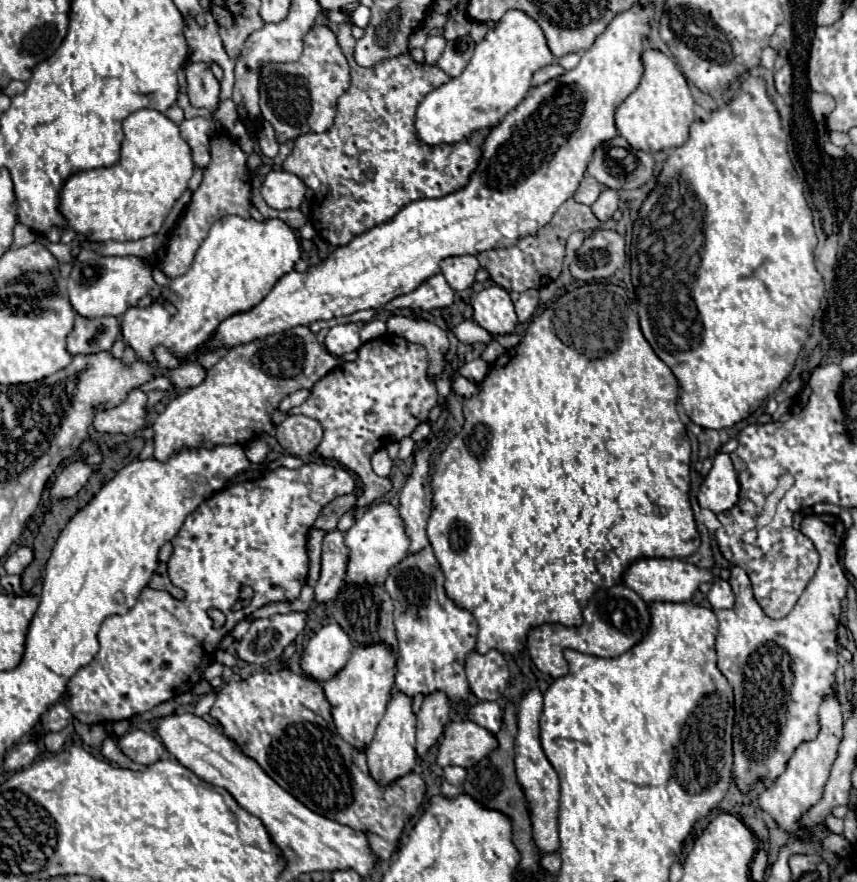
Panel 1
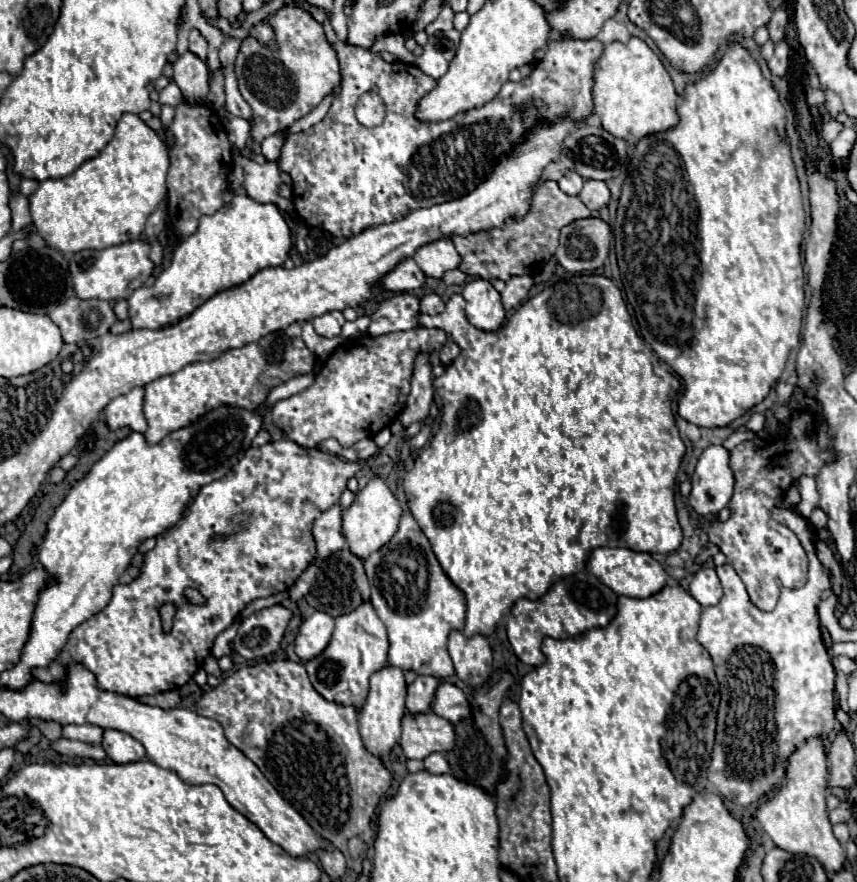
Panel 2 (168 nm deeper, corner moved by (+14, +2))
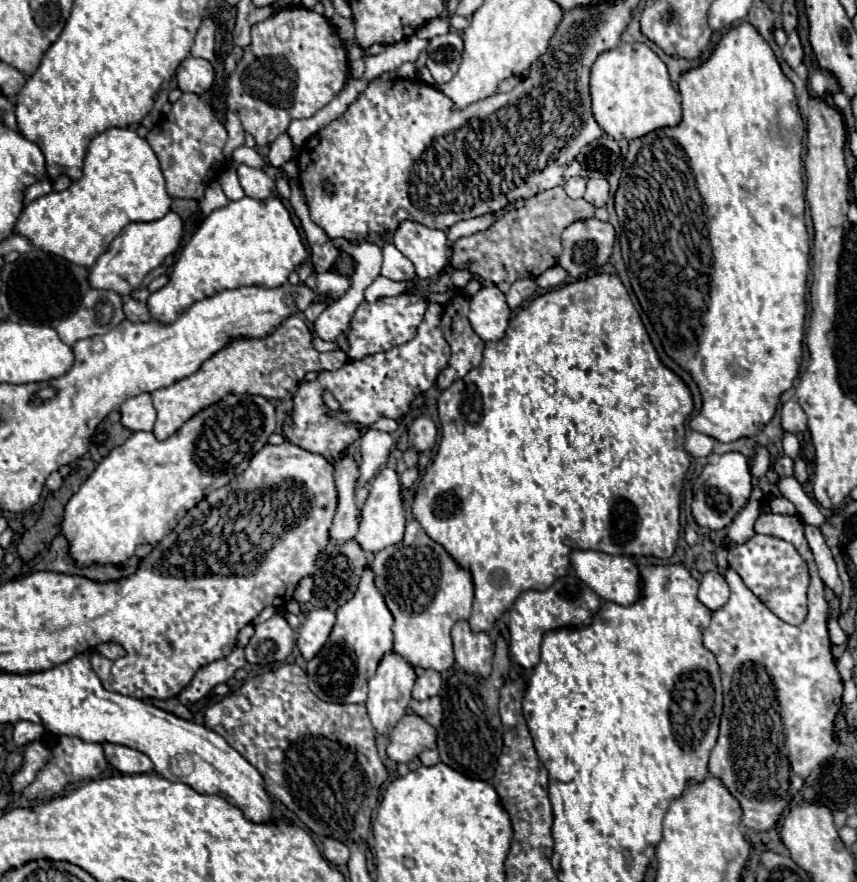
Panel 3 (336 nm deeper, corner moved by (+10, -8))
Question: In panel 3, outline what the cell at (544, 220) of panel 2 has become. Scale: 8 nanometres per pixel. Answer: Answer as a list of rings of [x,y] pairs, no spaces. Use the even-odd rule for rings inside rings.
[[[561,186],[545,190],[527,200],[519,210],[507,212],[493,226],[467,238],[459,238],[451,250],[451,266],[457,270],[469,270],[473,276],[499,284],[521,278],[537,278],[547,268],[557,264],[561,256],[561,232],[577,222],[595,216],[595,208],[583,198],[573,200],[565,194]]]

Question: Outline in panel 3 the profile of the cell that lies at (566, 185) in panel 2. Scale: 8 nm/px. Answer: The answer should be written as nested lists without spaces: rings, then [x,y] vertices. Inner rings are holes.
[[[581,176],[571,178],[571,180],[565,184],[567,196],[569,196],[569,198],[583,198],[583,194],[585,194],[585,184],[587,184],[587,180],[581,178]]]

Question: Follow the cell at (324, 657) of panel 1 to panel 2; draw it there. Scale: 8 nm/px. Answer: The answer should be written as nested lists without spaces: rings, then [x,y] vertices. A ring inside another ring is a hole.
[[[315,610],[311,616],[303,620],[299,634],[295,638],[297,656],[303,662],[307,662],[309,658],[315,658],[329,644],[331,634],[333,634],[333,618],[325,612]]]

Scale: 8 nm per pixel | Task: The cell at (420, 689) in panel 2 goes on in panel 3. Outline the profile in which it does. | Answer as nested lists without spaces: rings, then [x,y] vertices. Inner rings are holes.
[[[425,670],[423,676],[419,676],[415,686],[413,686],[413,698],[415,700],[427,700],[441,690],[441,684],[443,684],[443,678],[439,672]]]

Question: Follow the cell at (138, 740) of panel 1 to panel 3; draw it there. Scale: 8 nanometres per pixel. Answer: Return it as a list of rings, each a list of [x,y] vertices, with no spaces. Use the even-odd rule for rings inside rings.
[[[105,742],[103,750],[105,750],[105,756],[107,756],[107,762],[123,774],[143,774],[143,772],[153,770],[153,762],[145,754],[141,754],[133,748],[115,746],[115,744]]]

